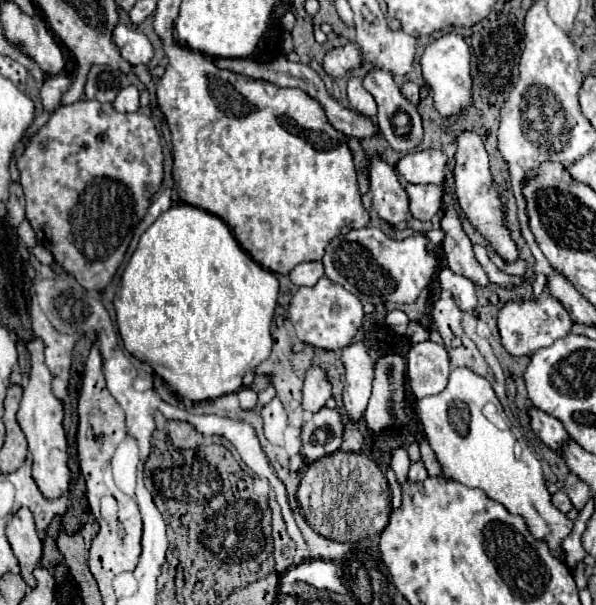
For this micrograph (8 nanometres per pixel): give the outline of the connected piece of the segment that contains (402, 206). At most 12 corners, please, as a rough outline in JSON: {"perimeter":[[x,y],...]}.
{"perimeter":[[370,163],[372,205],[392,227],[408,221],[410,199],[394,169]]}

